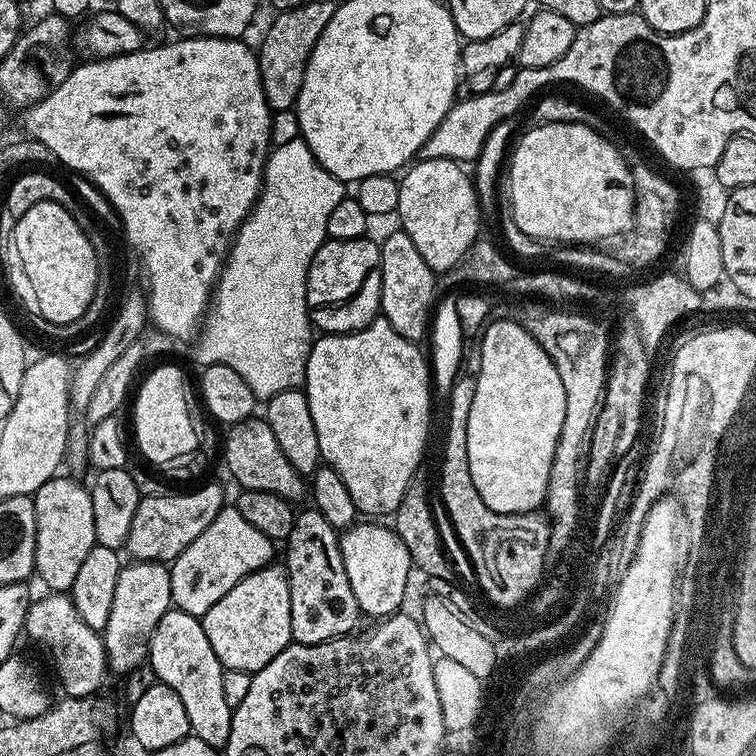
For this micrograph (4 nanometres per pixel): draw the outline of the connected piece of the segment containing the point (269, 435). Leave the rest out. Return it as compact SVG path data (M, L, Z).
M249 418L231 425L227 429L228 437L222 440L222 456L228 472L240 483L243 490L266 490L270 494L278 494L282 498L299 502L306 496L306 480L282 454L282 446L278 446L278 438L274 438L274 430L270 430L267 419Z

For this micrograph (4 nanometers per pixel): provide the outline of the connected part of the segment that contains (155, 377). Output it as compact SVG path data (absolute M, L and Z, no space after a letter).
M164 364L142 380L135 393L136 409L132 412L132 424L136 427L135 447L137 444L141 454L152 464L168 464L171 460L180 460L191 452L195 453L200 447L200 434L193 420L193 409L188 409L183 370L176 364Z

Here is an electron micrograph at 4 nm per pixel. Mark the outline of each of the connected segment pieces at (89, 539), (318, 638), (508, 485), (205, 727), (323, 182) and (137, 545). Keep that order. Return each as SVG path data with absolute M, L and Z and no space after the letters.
M57 474L45 482L32 496L36 515L35 575L53 593L71 593L74 578L86 554L96 544L94 534L94 502L91 491L71 475Z
M308 506L305 512L296 512L294 530L290 530L286 547L293 641L298 644L321 644L335 636L349 635L362 613L354 598L354 590L350 590L350 578L346 578L337 529L332 528L315 507Z
M518 319L494 320L483 329L484 337L480 336L478 340L484 360L479 361L477 389L474 390L469 421L466 422L466 454L470 462L470 478L474 478L474 486L478 486L478 494L482 502L490 506L490 510L498 514L534 512L545 503L545 493L541 489L539 492L531 488L528 485L532 480L531 474L520 472L516 464L551 464L558 438L562 434L562 422L566 418L566 389L562 386L562 378L558 378L558 370L550 354L542 350L540 343Z
M177 607L167 612L152 635L147 663L152 665L157 681L170 686L170 690L178 694L182 707L186 709L191 735L206 742L206 746L223 750L230 738L234 710L226 702L222 691L226 669L218 662L218 654L214 654L210 638L206 638L201 617L186 614Z
M302 138L295 139L288 140L285 144L277 143L275 148L269 151L268 161L264 167L264 184L260 187L260 197L256 199L256 204L253 206L252 211L248 213L248 217L245 218L240 229L236 231L236 239L232 241L232 247L228 249L228 259L225 260L224 266L220 270L220 278L217 280L216 287L212 293L210 307L204 317L203 325L194 340L194 345L196 344L196 360L200 363L200 366L209 364L230 366L230 370L235 370L241 376L242 382L246 382L246 386L250 386L250 390L256 395L257 401L260 402L266 402L270 398L274 398L274 394L282 394L282 390L300 388L304 383L306 362L314 343L314 335L312 336L314 325L308 318L308 303L306 302L308 267L316 251L328 239L326 222L330 218L331 212L334 211L334 206L338 206L338 202L346 199L346 192L344 192L345 181L341 177L327 172L318 162L318 158L314 158L310 146L306 146L306 142Z
M208 484L205 488L196 488L193 492L176 492L160 498L146 497L141 499L138 510L134 510L134 522L130 522L130 534L126 545L133 561L159 560L171 562L175 560L210 522L225 507L224 492L216 484Z

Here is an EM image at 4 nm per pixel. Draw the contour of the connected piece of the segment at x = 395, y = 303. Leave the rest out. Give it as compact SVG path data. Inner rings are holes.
M403 230L395 231L390 233L385 240L381 239L379 241L380 269L382 270L380 312L383 319L388 320L390 326L394 326L394 330L398 330L398 334L402 334L402 338L413 342L420 342L420 339L423 336L425 339L430 332L430 317L433 315L434 301L437 299L436 280L438 280L438 276L437 273L432 271L430 266L426 266L426 261L422 258L422 254L418 254L418 249L414 247L414 242L410 242L408 235Z

